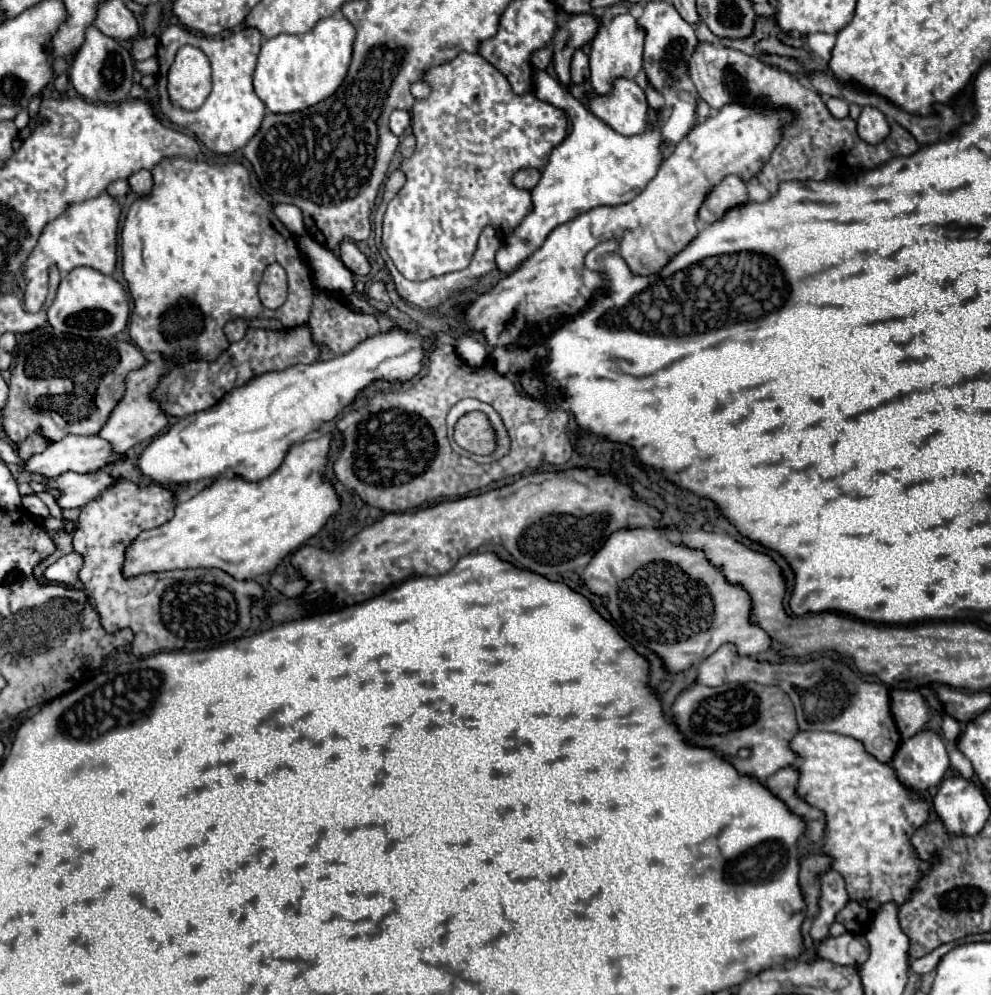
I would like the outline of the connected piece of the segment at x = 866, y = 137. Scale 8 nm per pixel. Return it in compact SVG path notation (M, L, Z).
M863 108L857 120L857 134L867 144L879 144L889 136L889 124L877 108Z

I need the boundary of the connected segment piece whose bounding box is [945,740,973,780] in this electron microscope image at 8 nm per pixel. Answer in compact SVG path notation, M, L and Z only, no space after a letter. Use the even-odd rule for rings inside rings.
M947 740L945 744L947 744L949 758L951 758L951 766L953 766L961 776L965 776L965 778L971 780L971 778L973 778L973 766L971 766L971 762L961 754L957 742L955 742L955 740Z

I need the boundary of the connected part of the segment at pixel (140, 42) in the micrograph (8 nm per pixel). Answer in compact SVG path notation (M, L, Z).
M137 38L133 42L133 58L137 62L143 62L143 60L151 58L155 54L155 46L157 46L155 38Z

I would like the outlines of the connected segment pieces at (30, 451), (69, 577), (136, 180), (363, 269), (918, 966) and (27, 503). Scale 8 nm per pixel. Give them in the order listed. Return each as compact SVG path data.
M37 430L35 434L31 434L29 438L25 438L23 442L17 444L17 454L19 454L19 458L29 460L31 456L41 454L49 444L51 444L51 440L45 438L45 436L41 434L41 430Z
M71 552L63 558L59 558L55 564L51 564L45 570L45 578L49 582L57 582L57 584L65 584L65 586L73 586L77 582L77 572L81 568L83 560L79 554Z
M141 170L129 178L129 184L137 196L145 196L153 190L153 176L149 170Z
M351 240L341 242L341 260L343 260L343 264L345 264L353 274L367 276L367 274L371 272L369 260L359 252L359 248L355 246L355 242L351 242Z
M949 942L949 944L943 944L939 948L935 948L931 954L923 956L923 958L917 958L911 962L911 970L915 970L917 974L927 974L927 972L933 972L937 968L937 964L941 962L941 958L951 950L955 948L957 942Z
M27 494L27 496L23 496L21 502L23 502L23 506L25 506L33 516L37 516L37 518L47 518L47 516L49 516L47 506L45 506L35 494Z

